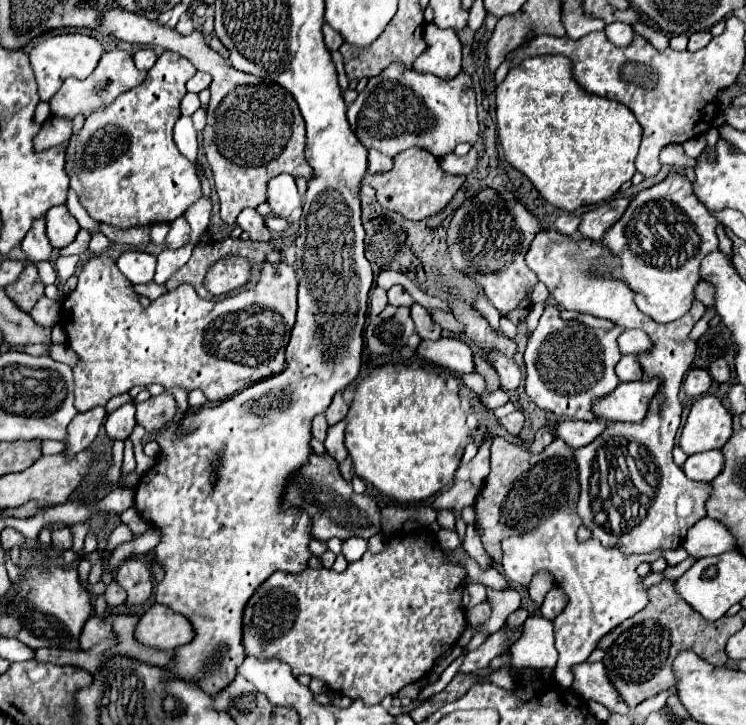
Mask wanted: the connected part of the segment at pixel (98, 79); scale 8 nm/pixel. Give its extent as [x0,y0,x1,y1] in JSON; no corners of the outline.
[50,50,146,118]

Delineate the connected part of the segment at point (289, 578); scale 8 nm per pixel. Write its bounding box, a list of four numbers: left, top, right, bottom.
[244,530,466,704]

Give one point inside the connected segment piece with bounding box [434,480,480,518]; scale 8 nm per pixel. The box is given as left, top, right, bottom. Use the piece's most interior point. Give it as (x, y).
(462, 494)

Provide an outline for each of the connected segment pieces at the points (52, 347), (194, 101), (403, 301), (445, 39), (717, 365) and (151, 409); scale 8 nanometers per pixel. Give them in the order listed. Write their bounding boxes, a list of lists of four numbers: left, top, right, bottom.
[[46,344,76,366],[182,94,200,116],[388,286,414,306],[412,24,462,80],[710,358,730,382],[136,394,176,432]]

